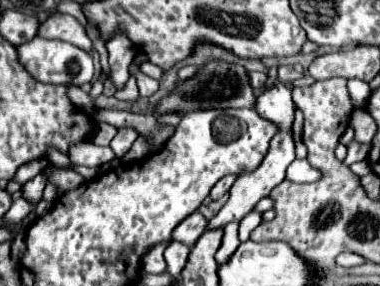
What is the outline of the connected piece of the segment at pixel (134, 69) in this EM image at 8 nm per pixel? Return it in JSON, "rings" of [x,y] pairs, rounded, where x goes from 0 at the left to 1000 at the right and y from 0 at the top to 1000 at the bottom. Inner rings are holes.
{"rings":[[[358,224],[342,231],[342,259],[363,280],[363,322],[368,322],[368,343],[389,343],[400,336],[411,315],[416,315],[416,280],[395,273],[395,266],[379,266]]]}

